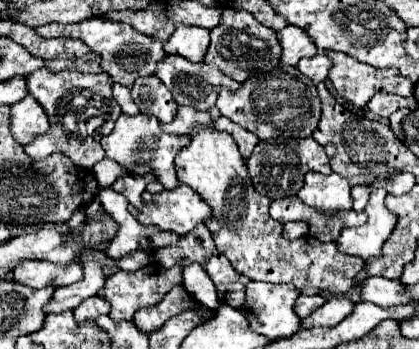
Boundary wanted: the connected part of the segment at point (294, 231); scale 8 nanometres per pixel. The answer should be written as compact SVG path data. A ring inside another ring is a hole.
M288 222L288 224L284 224L284 236L288 240L296 240L296 238L306 236L306 234L308 234L306 222Z

